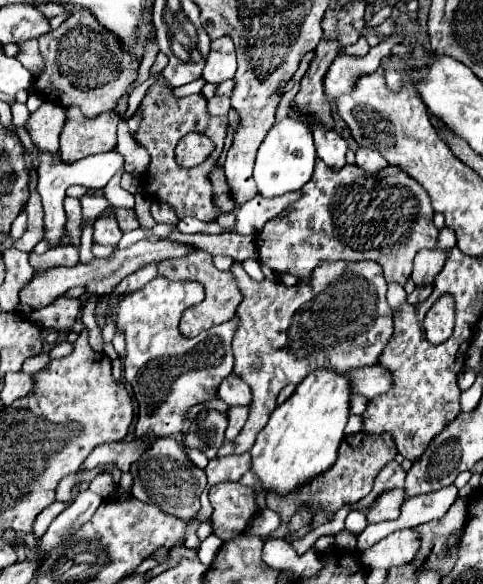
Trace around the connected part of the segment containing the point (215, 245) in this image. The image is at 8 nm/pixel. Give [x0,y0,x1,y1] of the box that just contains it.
[164,229,277,280]

